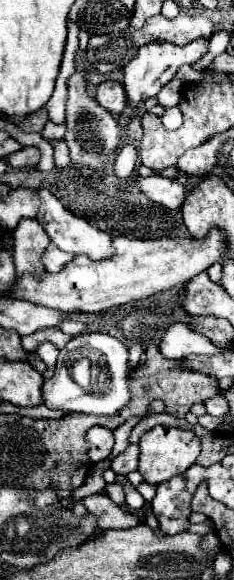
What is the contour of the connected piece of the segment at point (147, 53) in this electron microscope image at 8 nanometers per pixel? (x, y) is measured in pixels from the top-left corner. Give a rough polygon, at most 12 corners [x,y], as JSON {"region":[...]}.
{"region":[[209,38],[144,44],[124,66],[128,100],[156,96],[176,70],[194,64]]}

